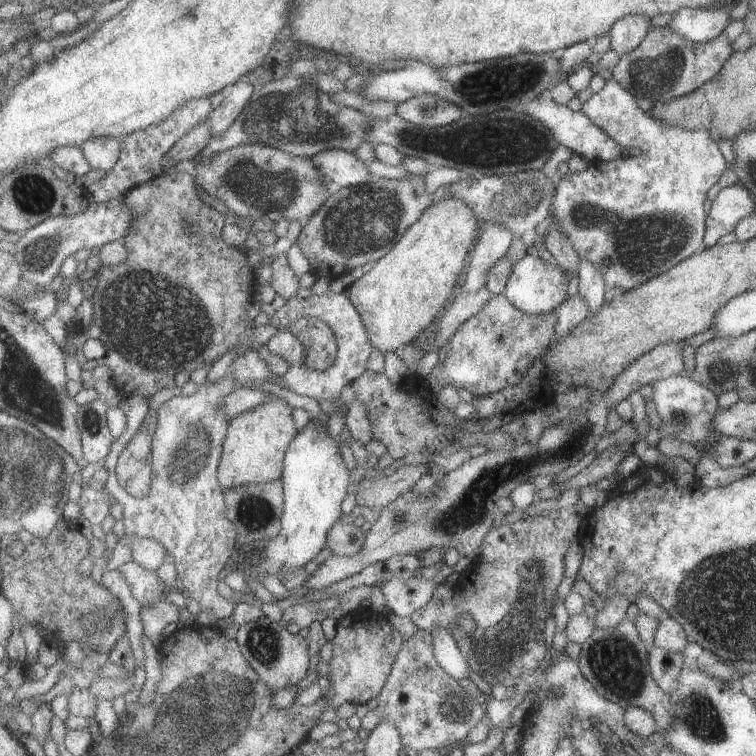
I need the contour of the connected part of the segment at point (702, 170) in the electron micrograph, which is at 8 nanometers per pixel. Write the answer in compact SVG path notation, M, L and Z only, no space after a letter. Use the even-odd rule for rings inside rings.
M613 78L608 79L602 90L584 102L581 111L592 120L592 124L607 132L620 145L640 148L642 154L610 162L589 163L584 172L558 176L552 220L568 236L578 256L602 272L608 289L616 288L617 293L632 290L643 282L667 273L670 268L703 248L706 195L719 182L729 162L718 149L718 140L711 135L711 131L705 128L682 130L654 120L638 108L636 98Z

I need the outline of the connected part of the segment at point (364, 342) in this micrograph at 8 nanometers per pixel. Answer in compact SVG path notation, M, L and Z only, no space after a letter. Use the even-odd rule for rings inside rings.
M328 291L326 294L314 296L308 299L294 297L287 300L286 304L275 313L272 317L272 324L279 328L279 333L272 338L269 342L270 349L283 356L290 362L290 372L285 374L285 386L297 394L310 396L320 400L338 401L343 396L344 388L348 384L353 384L358 380L366 371L368 371L368 362L373 358L372 352L375 350L373 341L370 340L369 328L358 310L357 305L346 293L335 293ZM304 317L318 317L332 325L336 331L336 336L339 340L339 357L336 364L324 372L310 368L306 364L306 348L301 340L296 337L294 332L290 332L292 324L298 322L300 318Z

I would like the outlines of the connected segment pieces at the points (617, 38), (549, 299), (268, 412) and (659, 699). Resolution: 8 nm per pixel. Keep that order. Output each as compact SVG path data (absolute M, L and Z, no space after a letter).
M626 15L616 20L609 30L610 48L619 57L638 48L638 45L646 38L646 34L652 28L650 21L650 18L640 15Z
M528 253L522 257L513 267L512 274L506 283L504 296L507 296L518 309L529 314L544 314L550 310L556 310L567 298L568 280L566 272L558 266L543 260L536 253Z
M271 395L258 408L232 420L219 474L226 489L254 482L269 483L282 479L290 446L300 432L292 416L294 409L296 408L292 408L283 398Z
M624 617L616 628L594 629L581 644L578 660L582 676L594 686L600 696L616 703L624 710L630 707L647 710L653 716L657 730L661 733L674 726L672 698L654 680L649 665L649 650L646 649L646 644L630 618Z

